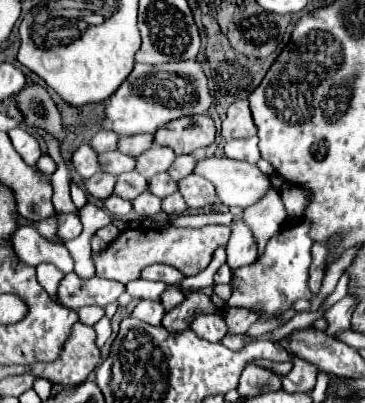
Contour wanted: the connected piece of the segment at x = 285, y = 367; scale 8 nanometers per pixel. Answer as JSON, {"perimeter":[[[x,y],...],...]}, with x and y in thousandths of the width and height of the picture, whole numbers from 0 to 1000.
{"perimeter":[[[704,891],[704,893],[696,893],[696,898],[699,903],[704,903],[704,908],[715,908],[718,913],[726,913],[729,918],[748,921],[770,933],[792,926],[803,911],[800,898],[795,896],[756,901],[756,898],[726,893],[726,891]]]}

